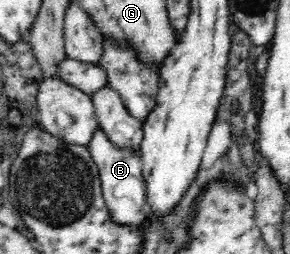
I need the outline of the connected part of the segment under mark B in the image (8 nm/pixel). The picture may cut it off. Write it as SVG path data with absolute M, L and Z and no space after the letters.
M97 127L88 145L93 162L98 166L102 195L111 220L120 225L141 225L147 217L147 185L145 184L139 149L120 149Z

